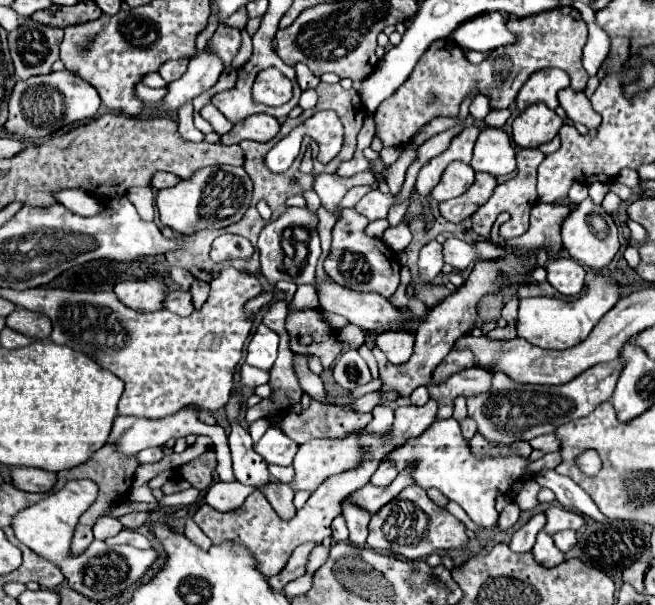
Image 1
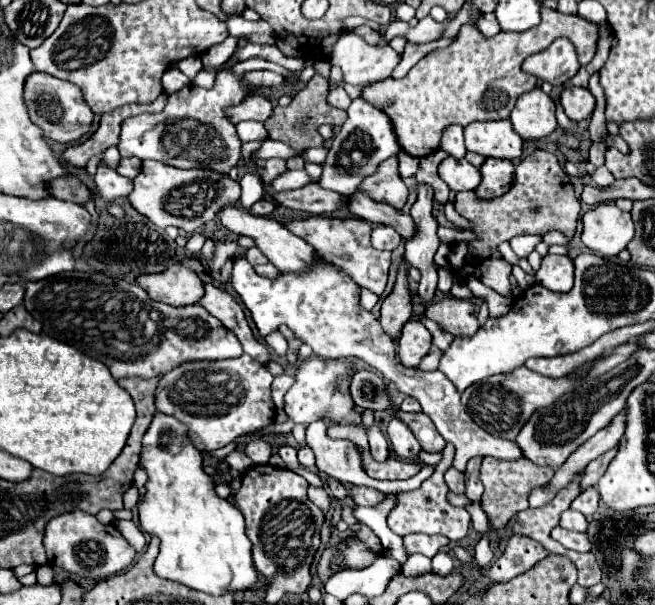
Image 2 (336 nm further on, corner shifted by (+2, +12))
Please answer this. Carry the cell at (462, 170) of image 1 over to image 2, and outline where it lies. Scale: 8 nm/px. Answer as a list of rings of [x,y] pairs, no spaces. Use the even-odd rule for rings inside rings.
[[[453,156],[445,158],[439,164],[439,176],[443,182],[453,190],[453,192],[463,192],[463,190],[475,190],[481,182],[481,172],[473,164],[469,164],[465,158],[457,160]]]

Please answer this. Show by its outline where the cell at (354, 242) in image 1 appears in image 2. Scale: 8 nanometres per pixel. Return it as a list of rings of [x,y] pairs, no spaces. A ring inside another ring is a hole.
[[[311,216],[311,218],[291,218],[283,220],[283,226],[301,236],[307,244],[311,244],[315,250],[321,252],[329,262],[339,264],[361,288],[367,288],[375,292],[377,296],[383,294],[387,284],[387,272],[391,264],[391,252],[375,250],[371,246],[371,224],[365,220],[353,220],[353,218],[325,218],[325,216]]]

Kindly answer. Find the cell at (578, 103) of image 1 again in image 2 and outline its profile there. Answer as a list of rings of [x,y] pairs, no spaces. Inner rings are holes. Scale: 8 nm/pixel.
[[[565,86],[561,92],[561,104],[565,108],[565,114],[573,122],[587,120],[595,110],[595,98],[587,88],[577,86]]]

